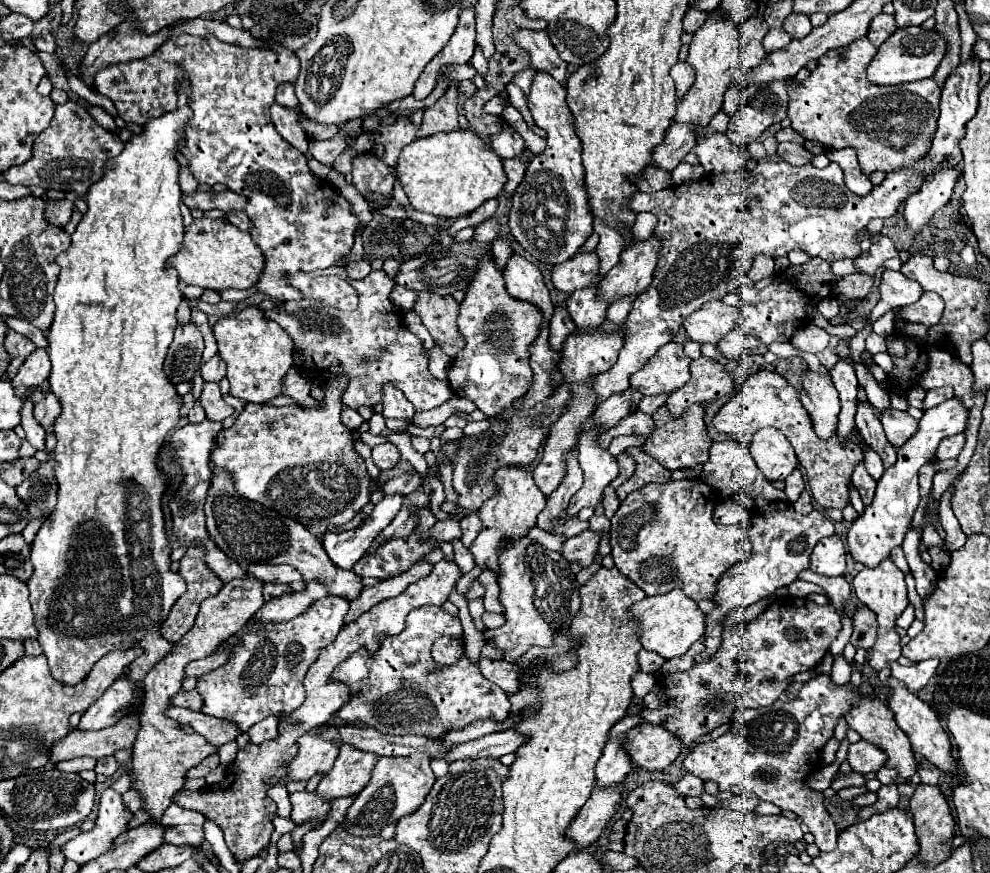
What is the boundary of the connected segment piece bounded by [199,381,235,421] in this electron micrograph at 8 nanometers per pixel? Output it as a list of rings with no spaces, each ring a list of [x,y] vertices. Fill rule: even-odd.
[[[203,383],[203,391],[201,391],[201,397],[199,397],[205,413],[209,419],[215,419],[215,421],[223,421],[227,417],[231,417],[235,413],[233,407],[229,407],[223,397],[221,397],[221,391],[219,391],[219,385],[215,383]]]

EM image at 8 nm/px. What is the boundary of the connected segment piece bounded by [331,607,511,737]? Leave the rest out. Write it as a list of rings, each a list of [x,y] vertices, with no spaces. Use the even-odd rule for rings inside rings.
[[[417,607],[407,615],[405,629],[399,635],[383,635],[375,653],[361,647],[349,659],[335,667],[331,681],[345,683],[353,693],[349,703],[345,703],[337,715],[349,725],[367,725],[379,733],[389,735],[423,735],[423,737],[443,737],[449,731],[465,729],[481,719],[505,721],[511,709],[511,703],[503,689],[485,679],[479,671],[479,665],[473,663],[465,653],[453,665],[437,665],[431,657],[431,647],[439,637],[463,637],[459,617],[445,613],[441,607]]]

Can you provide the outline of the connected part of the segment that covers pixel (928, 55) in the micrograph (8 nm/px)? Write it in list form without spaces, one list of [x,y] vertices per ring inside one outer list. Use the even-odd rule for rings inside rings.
[[[921,27],[897,29],[887,43],[877,49],[875,59],[867,67],[867,79],[875,85],[899,85],[907,81],[921,81],[935,73],[935,67],[945,55],[945,41],[935,31],[925,31]]]

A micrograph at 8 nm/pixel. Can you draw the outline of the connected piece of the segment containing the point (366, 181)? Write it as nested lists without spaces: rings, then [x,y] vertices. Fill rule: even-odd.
[[[355,157],[353,159],[353,185],[359,193],[375,193],[387,201],[393,197],[395,177],[391,169],[377,157]]]

